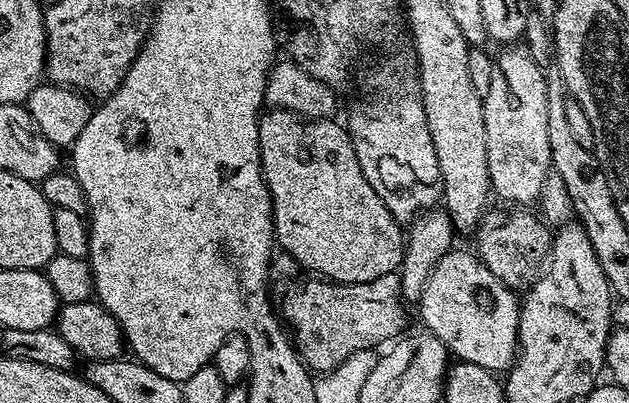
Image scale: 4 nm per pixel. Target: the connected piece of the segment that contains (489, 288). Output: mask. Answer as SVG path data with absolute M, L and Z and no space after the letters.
M474 251L445 253L437 262L435 269L425 282L425 290L417 301L419 316L423 319L422 327L431 335L441 338L448 353L456 361L465 364L476 364L485 370L503 374L515 362L519 350L519 305L520 297L505 287L479 259Z

